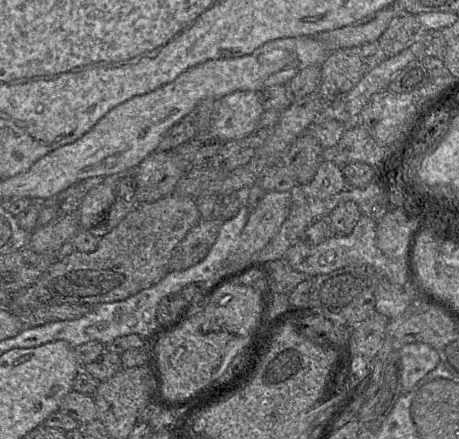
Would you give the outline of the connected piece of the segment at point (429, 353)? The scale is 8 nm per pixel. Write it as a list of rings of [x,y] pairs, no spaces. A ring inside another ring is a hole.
[[[425,343],[406,344],[399,350],[402,393],[410,391],[440,362],[435,349]]]

